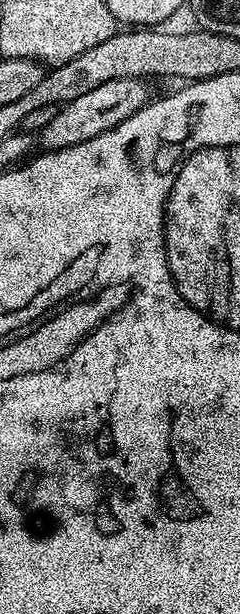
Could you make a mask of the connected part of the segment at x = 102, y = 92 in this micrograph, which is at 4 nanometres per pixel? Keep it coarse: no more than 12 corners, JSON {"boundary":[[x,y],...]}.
{"boundary":[[141,77],[112,79],[59,108],[41,148],[63,149],[150,104]]}

